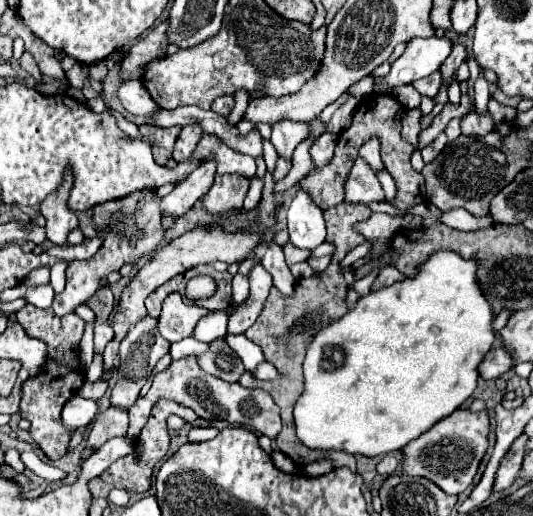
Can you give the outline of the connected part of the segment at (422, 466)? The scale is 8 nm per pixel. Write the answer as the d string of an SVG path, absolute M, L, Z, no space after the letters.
M459 408L405 446L403 472L409 476L425 476L447 494L459 494L471 484L477 472L477 466L487 450L487 434L489 416L485 410L473 414L469 410Z

